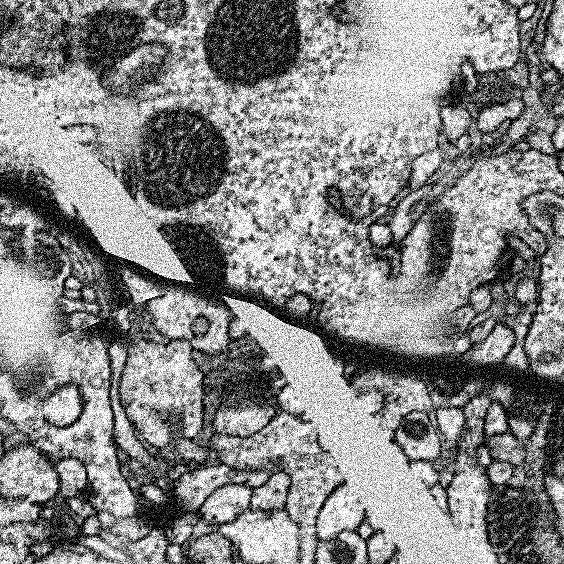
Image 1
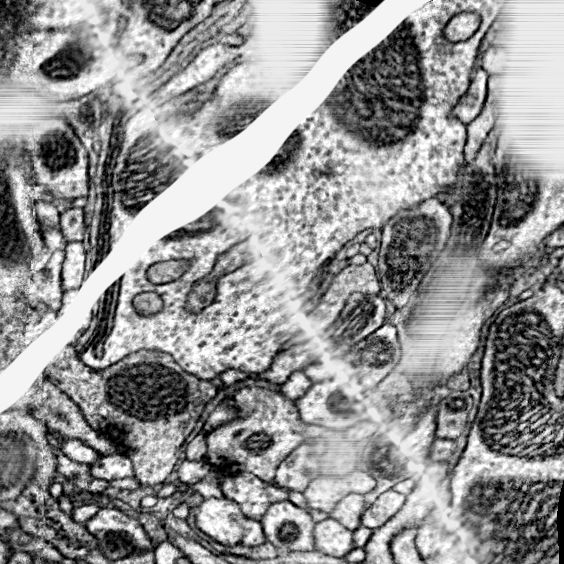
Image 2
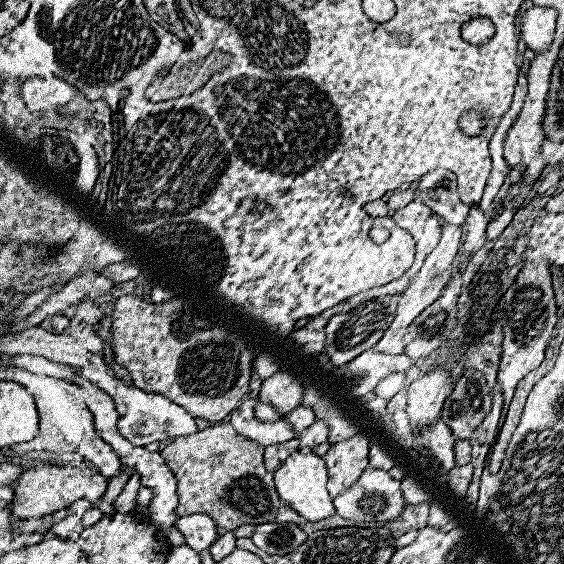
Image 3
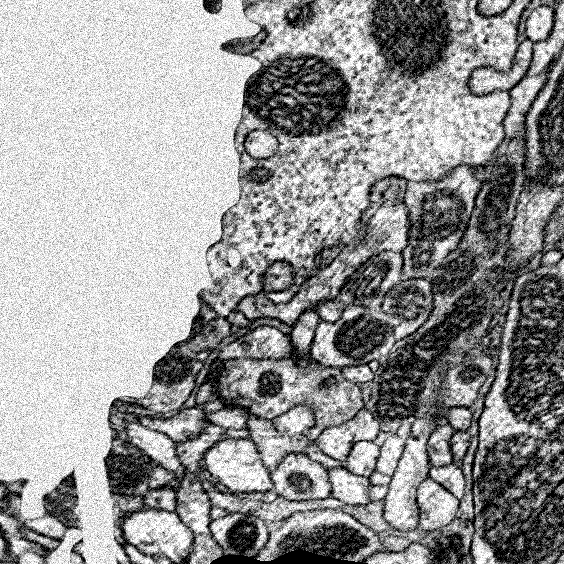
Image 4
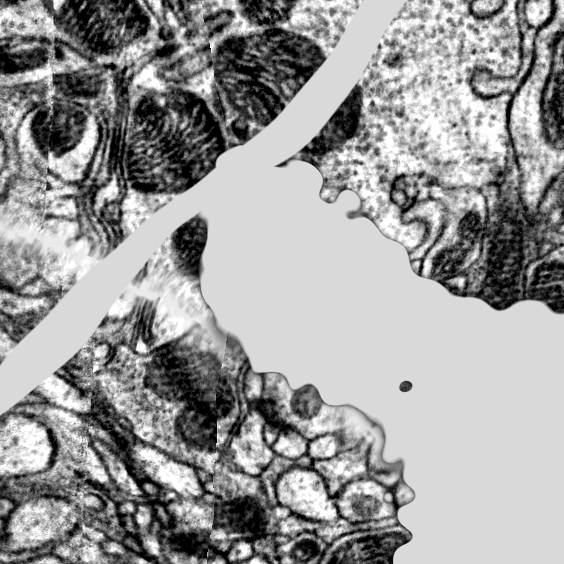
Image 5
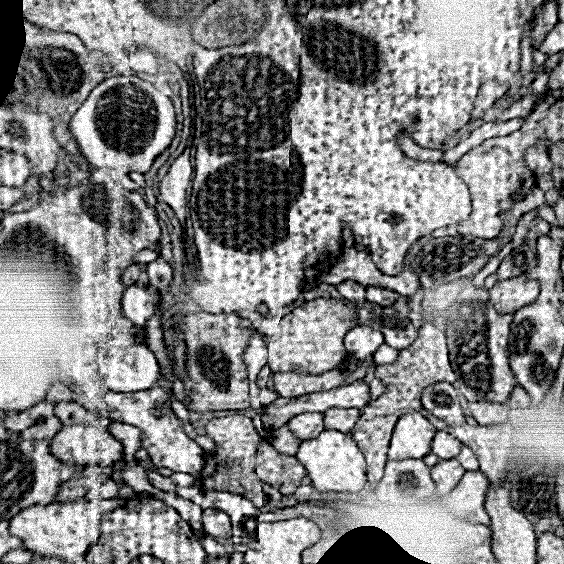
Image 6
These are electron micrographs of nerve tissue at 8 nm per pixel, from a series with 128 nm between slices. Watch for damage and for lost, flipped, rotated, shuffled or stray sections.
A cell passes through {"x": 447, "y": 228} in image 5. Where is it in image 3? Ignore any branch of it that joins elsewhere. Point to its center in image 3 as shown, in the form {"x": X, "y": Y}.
{"x": 434, "y": 277}

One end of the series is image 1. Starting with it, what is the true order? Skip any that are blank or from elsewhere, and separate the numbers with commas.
1, 6, 3, 5, 4, 2

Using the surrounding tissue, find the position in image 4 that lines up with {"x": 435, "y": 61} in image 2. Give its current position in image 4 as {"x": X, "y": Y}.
{"x": 477, "y": 23}

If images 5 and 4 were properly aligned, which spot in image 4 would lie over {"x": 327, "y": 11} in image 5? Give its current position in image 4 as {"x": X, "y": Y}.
{"x": 353, "y": 30}

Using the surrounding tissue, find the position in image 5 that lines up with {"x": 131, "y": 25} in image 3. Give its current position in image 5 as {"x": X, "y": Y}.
{"x": 122, "y": 9}

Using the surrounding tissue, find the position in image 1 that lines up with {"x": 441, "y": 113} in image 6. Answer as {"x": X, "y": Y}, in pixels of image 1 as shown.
{"x": 374, "y": 199}

